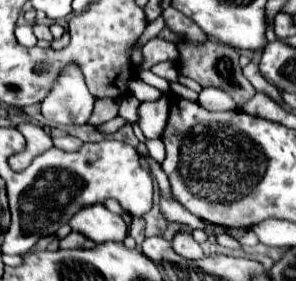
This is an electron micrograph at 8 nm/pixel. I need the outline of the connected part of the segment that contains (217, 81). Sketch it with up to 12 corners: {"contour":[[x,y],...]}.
{"contour":[[222,42],[178,44],[178,72],[226,90],[242,108],[254,88]]}

